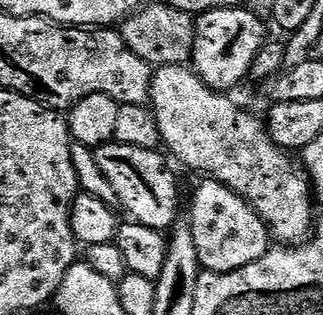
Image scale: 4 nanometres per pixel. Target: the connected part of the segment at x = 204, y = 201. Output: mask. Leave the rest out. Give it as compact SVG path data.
M208 178L193 192L189 200L187 222L195 240L195 254L206 272L238 272L251 262L259 262L271 247L269 228L251 205L217 180Z

